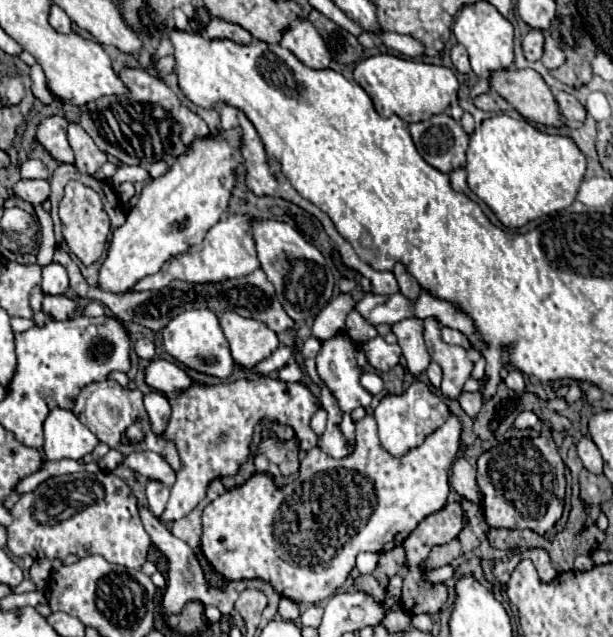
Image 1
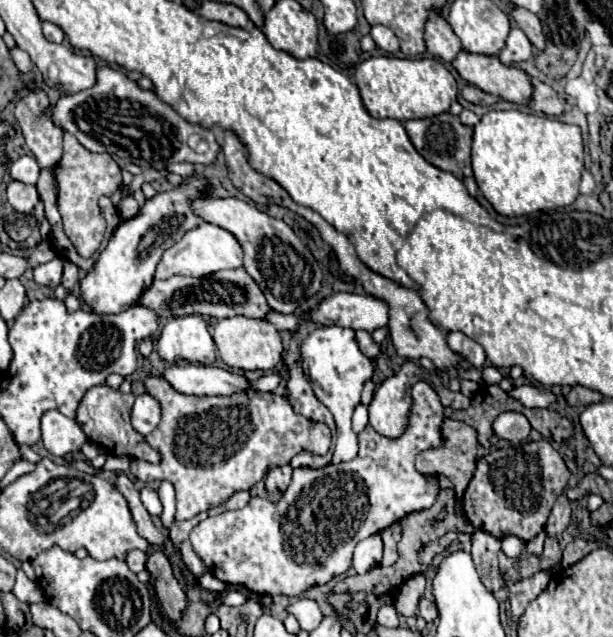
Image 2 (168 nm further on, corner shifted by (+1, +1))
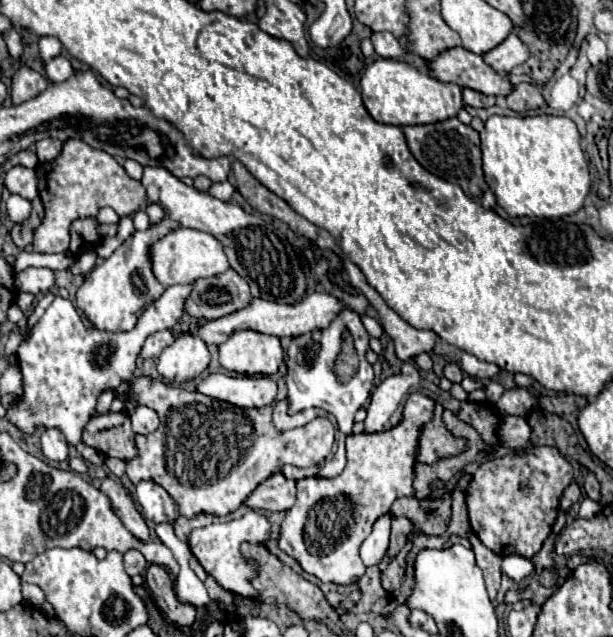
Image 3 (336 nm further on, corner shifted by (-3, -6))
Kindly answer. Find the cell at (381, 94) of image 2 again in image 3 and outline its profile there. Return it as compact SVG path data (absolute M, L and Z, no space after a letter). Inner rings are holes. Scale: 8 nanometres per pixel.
M376 60L364 70L362 98L366 110L376 122L394 126L442 122L454 118L458 110L464 107L462 88L458 84L438 82L428 72L420 72L398 60Z

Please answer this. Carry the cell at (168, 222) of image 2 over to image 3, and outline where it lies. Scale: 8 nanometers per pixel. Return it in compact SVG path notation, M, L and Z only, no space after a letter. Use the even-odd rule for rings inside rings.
M166 216L158 226L150 226L144 232L136 232L128 242L122 242L110 258L106 258L100 266L96 264L92 272L84 276L84 284L76 292L76 302L94 328L106 332L132 330L140 314L162 296L164 286L154 278L150 266L150 244L160 240L174 228L178 228L178 224Z

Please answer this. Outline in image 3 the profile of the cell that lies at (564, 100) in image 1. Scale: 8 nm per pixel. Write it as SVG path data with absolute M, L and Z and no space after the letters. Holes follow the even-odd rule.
M528 82L516 84L512 88L512 92L506 96L506 104L514 112L526 112L530 108L542 108L542 106L546 106L540 90L534 84L528 84Z

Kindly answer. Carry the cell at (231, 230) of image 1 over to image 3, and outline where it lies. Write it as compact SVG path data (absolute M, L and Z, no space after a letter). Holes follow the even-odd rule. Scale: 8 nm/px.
M176 228L156 240L150 246L150 260L156 280L166 288L174 284L188 284L198 278L216 276L230 268L222 244L214 236L208 236L208 232L196 232L194 228Z

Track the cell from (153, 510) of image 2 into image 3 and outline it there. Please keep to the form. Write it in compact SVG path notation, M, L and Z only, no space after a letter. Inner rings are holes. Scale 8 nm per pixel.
M144 480L136 486L136 500L142 508L142 514L154 522L154 524L160 524L160 522L168 522L168 524L174 524L176 520L176 506L174 506L174 500L172 496L160 488L158 484L152 484L150 480Z

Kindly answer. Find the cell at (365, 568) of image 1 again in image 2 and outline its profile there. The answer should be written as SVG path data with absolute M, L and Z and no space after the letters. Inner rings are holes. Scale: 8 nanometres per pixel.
M372 535L360 541L354 549L354 569L358 575L364 575L372 567L380 565L382 561L382 539L380 535Z

